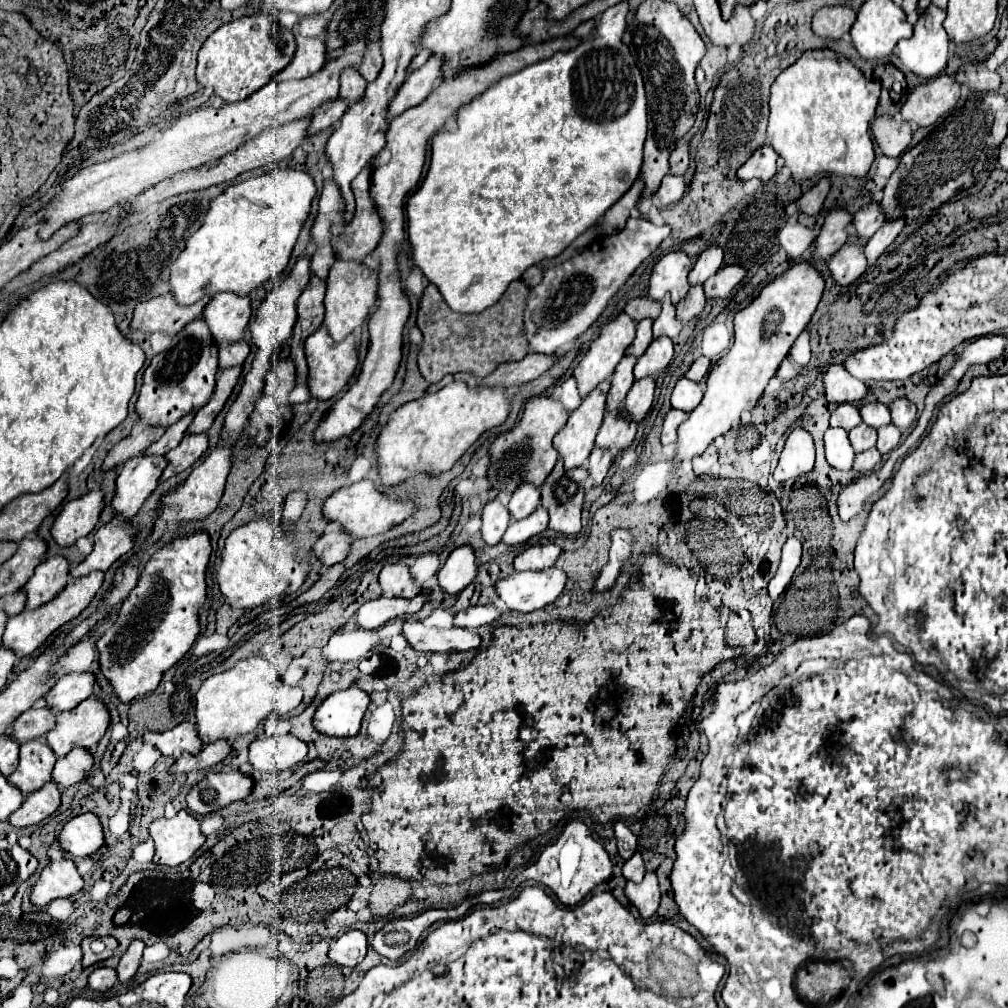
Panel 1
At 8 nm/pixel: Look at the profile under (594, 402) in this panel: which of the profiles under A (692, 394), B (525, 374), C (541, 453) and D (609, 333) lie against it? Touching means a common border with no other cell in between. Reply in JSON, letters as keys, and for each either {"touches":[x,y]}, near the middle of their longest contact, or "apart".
{"A":"apart","B":"apart","C":{"touches":[556,433]},"D":{"touches":[595,388]}}

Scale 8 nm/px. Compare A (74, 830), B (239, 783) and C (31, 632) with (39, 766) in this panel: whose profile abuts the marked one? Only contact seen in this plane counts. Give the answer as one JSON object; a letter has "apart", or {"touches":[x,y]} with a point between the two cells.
{"A":"apart","B":"apart","C":"apart"}

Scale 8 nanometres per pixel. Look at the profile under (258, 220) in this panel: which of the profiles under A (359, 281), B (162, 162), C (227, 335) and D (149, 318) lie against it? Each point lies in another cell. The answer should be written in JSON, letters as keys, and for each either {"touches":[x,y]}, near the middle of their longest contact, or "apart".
{"A":"apart","B":"apart","C":{"touches":[229,292]},"D":{"touches":[189,304]}}

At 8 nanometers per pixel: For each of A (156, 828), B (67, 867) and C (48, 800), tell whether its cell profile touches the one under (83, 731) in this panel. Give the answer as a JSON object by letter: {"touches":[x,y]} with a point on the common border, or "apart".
{"A":"apart","B":"apart","C":"apart"}

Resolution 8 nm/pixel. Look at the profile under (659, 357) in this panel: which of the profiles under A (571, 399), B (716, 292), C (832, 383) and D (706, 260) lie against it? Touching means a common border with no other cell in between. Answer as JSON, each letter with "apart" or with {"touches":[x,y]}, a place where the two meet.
{"A":"apart","B":"apart","C":"apart","D":"apart"}

